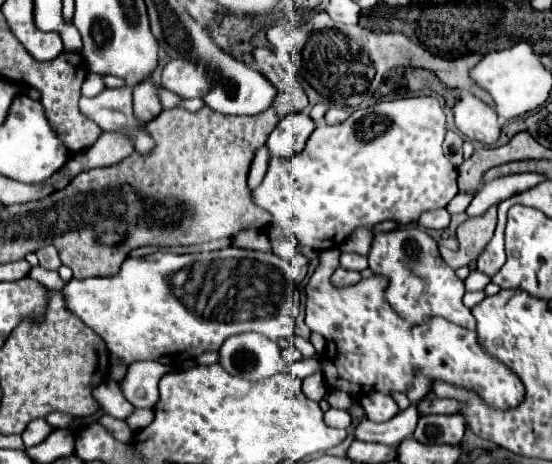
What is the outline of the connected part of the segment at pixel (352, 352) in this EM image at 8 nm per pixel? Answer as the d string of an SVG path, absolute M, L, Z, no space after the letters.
M334 248L318 254L318 266L304 288L304 292L306 292L304 322L312 332L318 332L326 338L326 350L320 360L322 374L324 374L328 390L346 392L352 398L352 406L346 410L352 418L364 416L360 398L372 390L382 392L382 394L402 392L408 396L408 400L412 404L418 404L420 400L426 398L428 392L432 392L432 384L436 380L452 384L454 388L476 392L478 398L486 406L496 408L496 410L510 410L510 408L516 408L516 404L522 404L524 386L518 380L518 376L512 370L508 370L506 364L502 364L496 356L490 356L482 348L478 336L472 334L472 330L450 324L448 320L434 318L434 316L430 316L430 320L422 320L422 324L412 326L408 320L402 320L402 316L398 316L394 310L390 310L390 304L386 300L386 288L388 288L386 276L374 274L374 276L360 280L358 284L346 286L346 288L338 288L338 286L330 284L330 276L339 267L340 253L338 248Z

